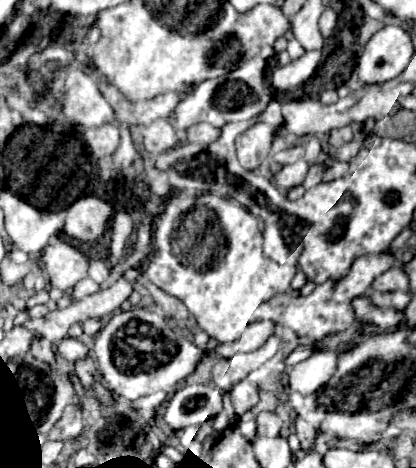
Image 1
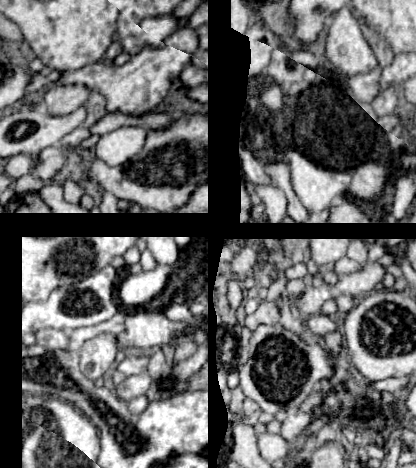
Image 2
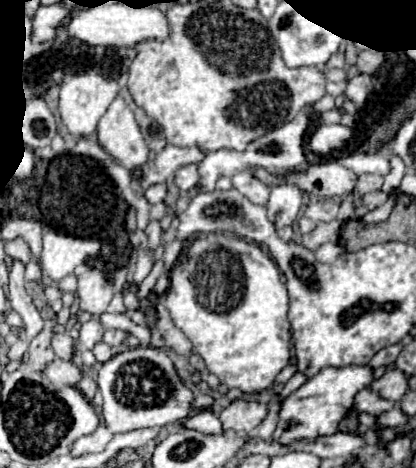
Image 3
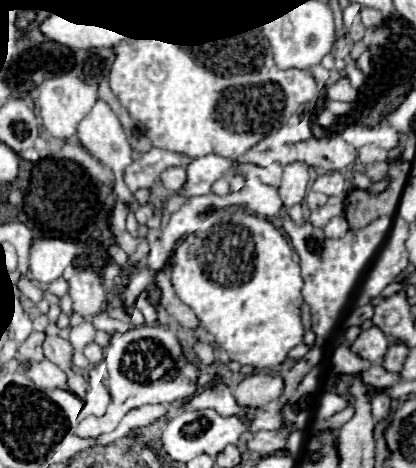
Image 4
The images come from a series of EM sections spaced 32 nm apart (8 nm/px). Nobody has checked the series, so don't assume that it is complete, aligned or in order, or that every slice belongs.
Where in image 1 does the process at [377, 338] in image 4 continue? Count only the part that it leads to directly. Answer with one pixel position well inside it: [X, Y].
[395, 280]

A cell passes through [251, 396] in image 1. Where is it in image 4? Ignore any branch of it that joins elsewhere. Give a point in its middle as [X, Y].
[230, 457]

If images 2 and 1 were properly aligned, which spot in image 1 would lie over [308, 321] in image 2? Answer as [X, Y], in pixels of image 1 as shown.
[55, 346]

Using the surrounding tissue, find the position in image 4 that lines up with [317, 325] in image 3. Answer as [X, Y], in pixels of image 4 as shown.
[333, 303]

